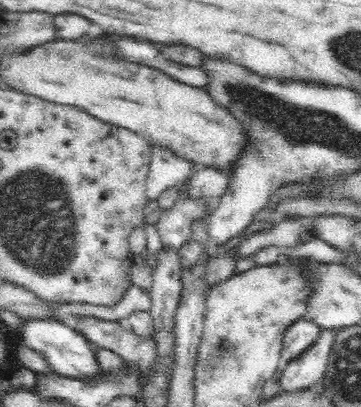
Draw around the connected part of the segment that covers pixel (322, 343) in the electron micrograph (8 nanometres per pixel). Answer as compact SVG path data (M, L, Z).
M320 328L317 338L299 356L292 358L283 370L281 386L284 390L303 390L324 381L329 364L329 356L337 338L344 330L341 328Z

